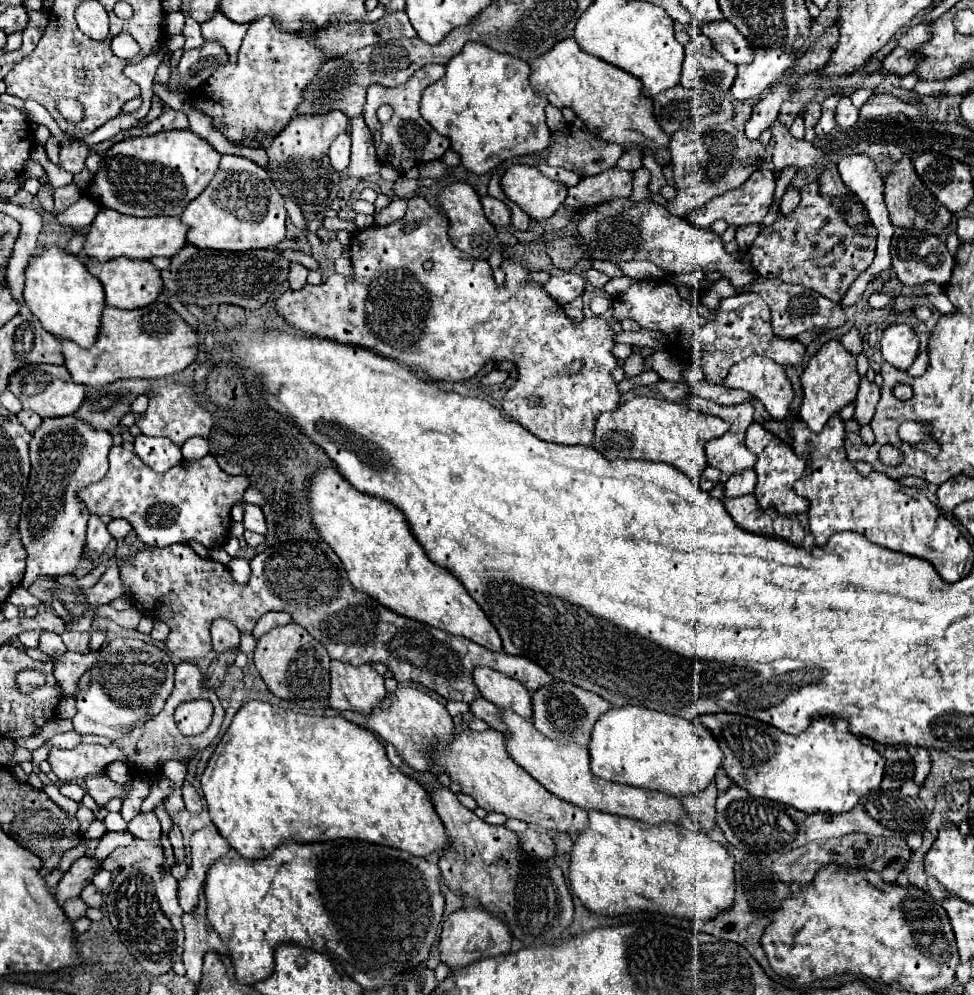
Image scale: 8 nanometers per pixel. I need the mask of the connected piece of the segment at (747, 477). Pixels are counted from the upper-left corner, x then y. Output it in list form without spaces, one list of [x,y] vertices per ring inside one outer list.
[[[745,470],[745,472],[733,474],[733,476],[725,482],[723,498],[753,494],[753,490],[755,490],[755,482],[757,482],[757,474],[755,474],[753,470]]]

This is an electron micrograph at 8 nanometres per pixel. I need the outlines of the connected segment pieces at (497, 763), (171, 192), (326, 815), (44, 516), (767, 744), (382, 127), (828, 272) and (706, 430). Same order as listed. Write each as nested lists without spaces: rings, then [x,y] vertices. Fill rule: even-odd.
[[[465,728],[461,734],[455,734],[449,744],[437,746],[433,762],[437,768],[443,768],[453,782],[459,782],[461,790],[473,796],[477,800],[477,806],[485,808],[487,812],[499,812],[507,818],[523,820],[545,830],[565,832],[571,836],[581,834],[589,826],[587,812],[547,792],[531,774],[527,774],[513,762],[513,758],[505,750],[505,744],[505,734],[497,730],[489,728],[485,732],[475,732]]]
[[[167,130],[153,136],[137,136],[123,142],[113,144],[105,158],[99,164],[99,172],[93,176],[89,188],[85,194],[89,194],[91,200],[99,198],[99,204],[105,208],[113,208],[121,214],[129,216],[181,216],[185,206],[197,198],[207,184],[211,182],[213,174],[217,172],[221,154],[203,138],[193,134],[191,130]]]
[[[247,702],[217,744],[201,776],[201,786],[219,834],[249,860],[263,860],[277,846],[291,842],[361,840],[405,850],[413,856],[429,856],[451,846],[423,786],[387,760],[385,746],[373,732],[343,716],[305,716],[267,702]]]
[[[75,416],[45,418],[29,442],[31,476],[21,504],[19,534],[27,550],[27,570],[21,586],[27,588],[37,576],[73,574],[83,552],[89,510],[77,496],[81,488],[99,482],[107,474],[107,454],[113,438],[107,430],[95,430]]]
[[[729,712],[701,714],[695,722],[705,726],[719,742],[725,754],[721,766],[735,786],[747,790],[751,796],[769,798],[805,814],[847,812],[865,792],[879,788],[883,778],[885,758],[849,732],[843,718],[817,718],[797,736],[785,734],[749,716]]]
[[[427,64],[423,68],[419,68],[405,84],[393,86],[393,88],[385,88],[379,84],[373,84],[367,88],[367,102],[363,106],[363,118],[373,134],[373,144],[375,144],[375,154],[379,158],[381,164],[395,168],[399,174],[405,174],[407,170],[431,162],[431,160],[439,160],[447,150],[449,150],[449,140],[441,134],[437,134],[419,114],[419,102],[423,96],[423,90],[437,82],[441,76],[445,76],[445,66],[441,64]],[[389,104],[393,108],[393,116],[389,122],[381,124],[377,120],[377,108]]]
[[[813,182],[813,184],[807,184],[801,188],[801,202],[793,214],[787,214],[787,216],[779,214],[773,224],[765,226],[759,232],[759,236],[749,246],[747,256],[749,256],[755,272],[761,274],[763,278],[771,278],[771,280],[779,278],[785,284],[801,284],[809,290],[819,292],[821,296],[829,298],[831,302],[841,302],[845,292],[853,284],[853,280],[861,272],[865,272],[875,258],[877,228],[869,228],[869,234],[871,236],[857,236],[857,232],[853,232],[853,228],[849,228],[849,224],[845,224],[845,220],[841,220],[841,214],[837,212],[837,208],[833,208],[833,204],[829,204],[829,200],[821,200],[821,194],[817,192],[817,184]]]
[[[637,396],[621,404],[613,412],[605,412],[597,418],[593,448],[603,454],[609,462],[619,458],[637,458],[651,462],[665,462],[681,472],[685,472],[693,482],[701,480],[703,470],[707,468],[705,444],[723,436],[729,430],[729,424],[721,418],[701,414],[689,406],[667,402],[661,398]]]

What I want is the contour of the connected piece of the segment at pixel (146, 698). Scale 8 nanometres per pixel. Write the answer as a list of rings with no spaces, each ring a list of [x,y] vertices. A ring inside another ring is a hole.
[[[117,638],[101,650],[101,660],[91,668],[91,686],[77,698],[77,714],[73,718],[79,734],[97,734],[119,740],[133,728],[157,716],[173,690],[175,666],[167,652],[153,644],[133,638]]]

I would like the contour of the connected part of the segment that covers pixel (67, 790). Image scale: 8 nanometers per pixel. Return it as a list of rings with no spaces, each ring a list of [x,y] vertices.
[[[67,782],[67,784],[61,784],[61,786],[59,786],[59,792],[61,792],[63,796],[67,796],[67,798],[75,800],[75,802],[81,802],[81,800],[83,800],[83,796],[85,796],[83,788],[81,788],[79,784],[75,784],[75,782]]]

